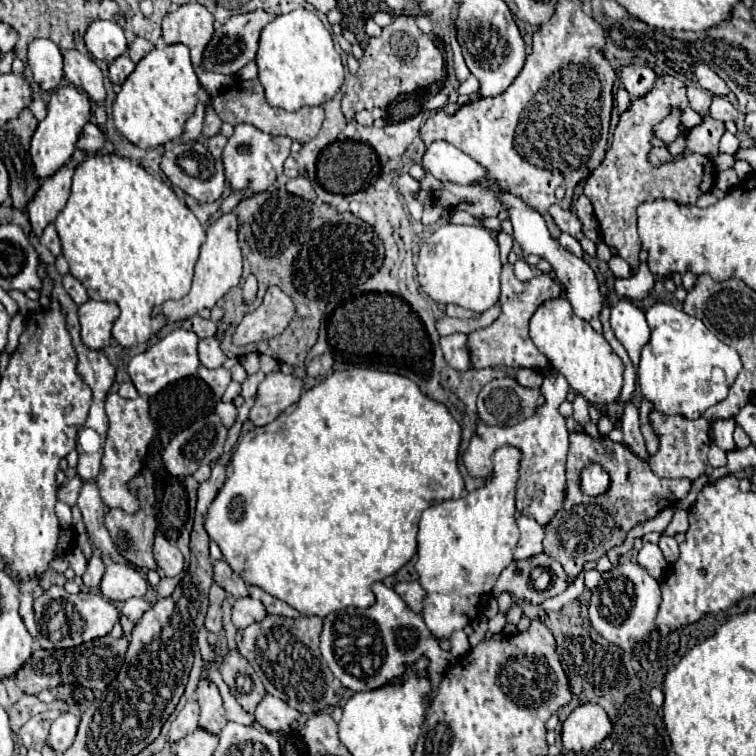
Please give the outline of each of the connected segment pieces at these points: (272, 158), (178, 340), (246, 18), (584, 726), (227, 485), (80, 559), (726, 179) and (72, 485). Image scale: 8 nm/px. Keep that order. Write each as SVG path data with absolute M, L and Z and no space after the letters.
M238 124L234 128L234 136L228 138L228 144L222 154L226 180L230 182L232 190L246 192L246 194L270 190L276 178L282 174L284 160L290 156L290 144L292 140L286 136L274 138L270 134L260 132L252 124Z
M176 328L170 334L166 334L164 338L160 338L156 344L152 344L146 352L136 354L128 364L128 374L130 374L136 390L144 396L154 396L166 384L196 374L196 370L200 366L196 348L198 348L196 334L192 334L190 330L184 330L184 328Z
M256 10L256 12L246 12L246 14L236 14L232 16L226 24L218 26L212 40L208 42L204 54L202 54L202 68L210 70L210 72L220 72L220 74L236 74L242 66L246 66L250 60L254 60L256 50L258 50L258 38L260 38L260 30L272 20L274 16L264 12L264 10Z
M580 704L562 724L562 746L576 754L590 754L610 730L610 718L598 704Z
M354 368L354 370L336 370L326 380L316 384L314 388L302 392L300 400L282 412L274 422L254 428L242 436L238 442L232 460L230 474L220 488L216 500L208 508L206 532L220 546L224 560L236 570L248 584L260 586L268 594L288 602L304 616L320 616L326 618L330 612L344 610L348 606L368 608L374 604L374 594L370 586L386 576L398 572L414 554L416 554L416 532L420 514L436 500L460 498L464 492L464 480L458 470L458 450L460 450L460 424L450 414L450 410L426 394L402 374L370 370L370 368Z
M75 545L71 551L66 553L66 557L75 575L82 577L87 568L87 560L78 546Z
M733 168L718 173L716 187L724 192L729 192L731 189L740 184L740 179Z
M76 474L66 486L60 488L60 492L58 492L58 500L62 500L62 502L74 506L76 500L78 500L78 494L80 494L80 486L82 486L82 478Z

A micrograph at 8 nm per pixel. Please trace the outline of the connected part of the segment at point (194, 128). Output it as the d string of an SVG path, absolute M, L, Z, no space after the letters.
M200 102L194 110L194 114L188 118L188 122L184 124L184 134L182 134L182 142L194 142L200 132L202 132L202 120L204 120L204 108L206 104Z

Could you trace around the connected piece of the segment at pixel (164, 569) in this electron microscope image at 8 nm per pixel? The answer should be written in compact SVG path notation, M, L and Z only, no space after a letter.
M162 534L154 540L154 558L164 576L178 576L184 572L184 558L176 544L166 540Z

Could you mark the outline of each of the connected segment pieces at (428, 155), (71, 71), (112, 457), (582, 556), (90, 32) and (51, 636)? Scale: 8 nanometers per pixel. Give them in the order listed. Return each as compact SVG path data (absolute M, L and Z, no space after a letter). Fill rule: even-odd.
M436 140L426 148L422 156L422 166L442 182L474 184L484 182L488 176L478 162L474 162L468 154L444 140Z
M68 50L64 54L64 76L76 88L86 92L92 102L102 102L106 98L104 84L102 84L102 72L96 66L96 62L88 58L86 54L78 50Z
M110 392L106 396L106 416L108 416L108 436L104 444L104 456L102 456L102 468L100 474L96 476L96 484L100 490L100 498L108 508L122 508L124 512L136 512L138 502L136 498L128 492L126 482L138 474L144 466L144 456L148 450L148 444L154 436L154 424L148 414L148 400L142 396L134 400L126 400L118 396L116 392Z
M570 432L564 514L562 510L558 510L556 516L544 526L544 554L550 554L550 558L562 564L568 584L572 584L586 562L596 562L600 556L620 546L636 524L654 518L660 510L686 498L688 490L690 480L658 478L650 470L648 462L638 458L626 444L612 442L606 436L594 438L586 432ZM588 462L602 464L602 468L610 474L610 488L596 498L586 496L580 490L580 470Z
M96 20L84 32L84 46L96 60L112 62L114 58L126 54L128 40L116 22Z
M52 586L44 590L34 600L34 612L38 626L38 642L46 650L72 648L92 638L102 638L104 634L110 634L110 630L114 628L114 624L120 622L122 616L120 610L104 596L98 596L88 590L82 590L80 594L68 594L62 586Z

